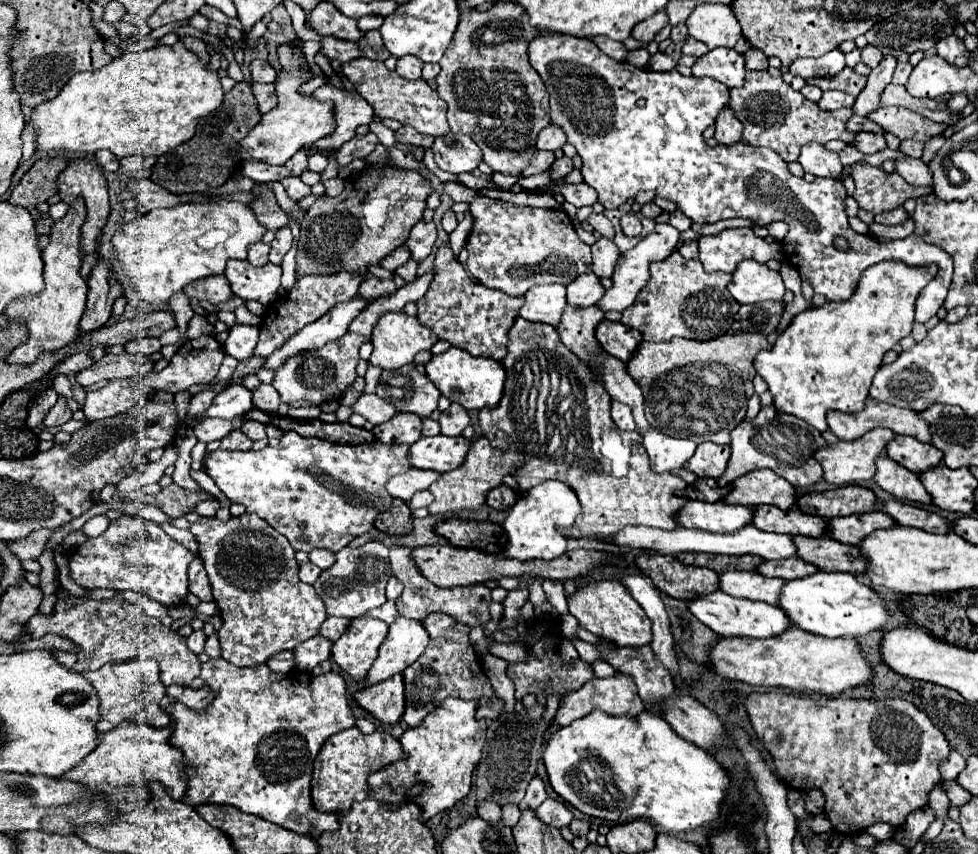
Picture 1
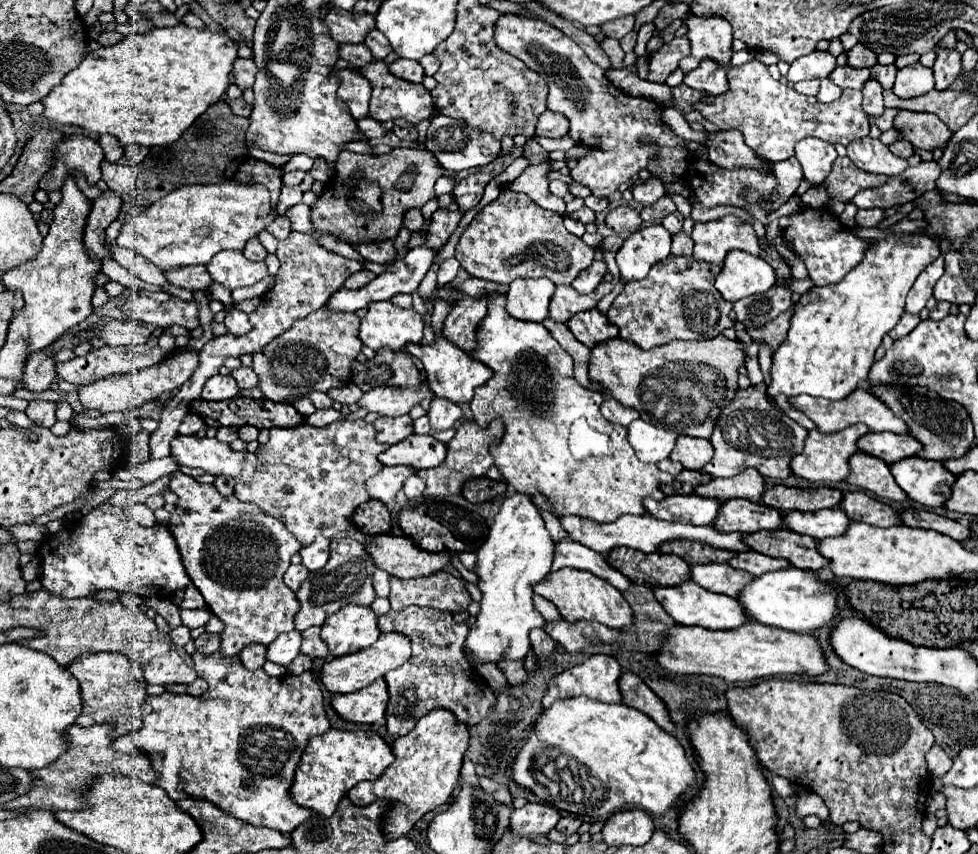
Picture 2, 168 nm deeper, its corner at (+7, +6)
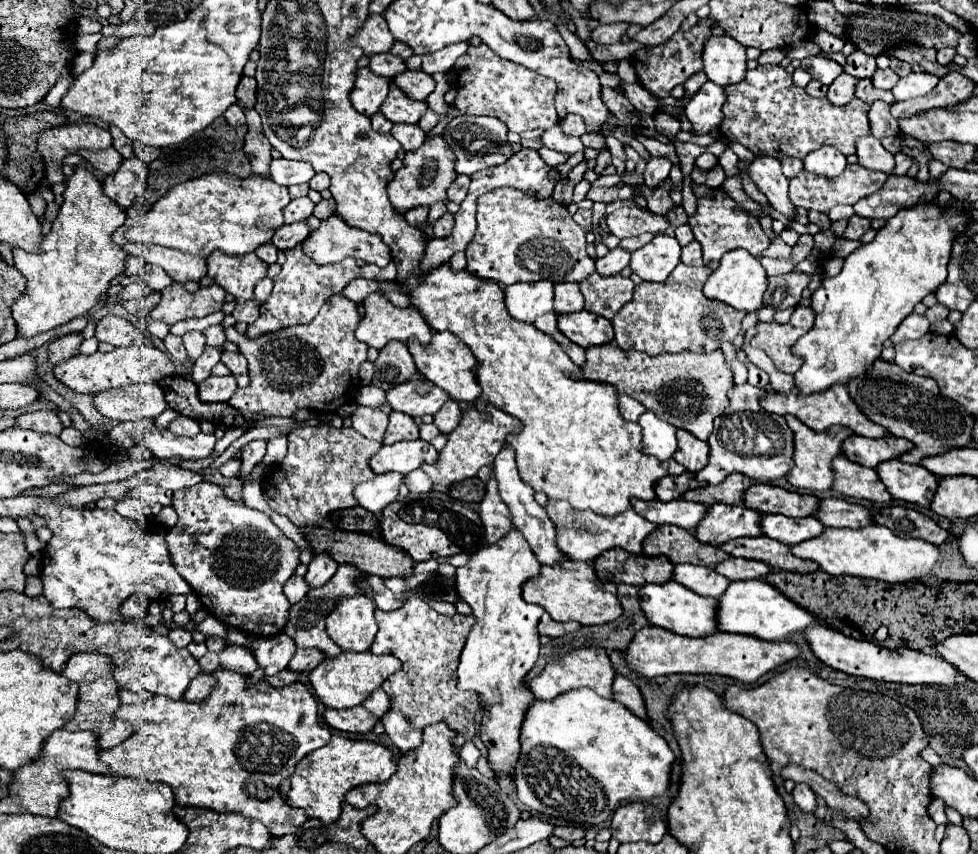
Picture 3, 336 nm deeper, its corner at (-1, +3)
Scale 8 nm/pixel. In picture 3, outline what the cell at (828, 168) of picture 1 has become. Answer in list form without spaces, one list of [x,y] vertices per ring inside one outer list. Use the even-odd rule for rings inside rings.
[[[820,146],[818,150],[812,150],[802,162],[808,172],[824,174],[830,178],[842,174],[846,168],[846,156],[832,146]]]

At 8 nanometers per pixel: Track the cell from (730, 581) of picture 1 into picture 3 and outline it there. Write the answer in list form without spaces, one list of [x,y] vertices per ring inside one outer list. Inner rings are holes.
[[[676,564],[672,570],[672,580],[700,596],[712,596],[712,598],[722,596],[730,584],[728,578],[714,572],[714,568],[696,564]]]

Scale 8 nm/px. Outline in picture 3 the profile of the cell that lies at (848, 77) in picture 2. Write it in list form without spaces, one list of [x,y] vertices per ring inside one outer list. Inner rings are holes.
[[[868,78],[858,80],[858,84],[856,84],[856,98],[860,98],[866,104],[872,104],[876,100],[882,100],[886,104],[894,104],[896,102],[896,98],[892,96],[890,90],[876,90]]]

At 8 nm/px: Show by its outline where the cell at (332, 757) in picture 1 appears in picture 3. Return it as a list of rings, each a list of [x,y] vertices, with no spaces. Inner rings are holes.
[[[332,736],[326,746],[310,752],[302,762],[298,762],[290,778],[292,786],[288,790],[288,804],[302,808],[308,818],[318,818],[322,824],[330,824],[332,820],[338,820],[348,790],[366,782],[386,782],[396,772],[396,766],[396,758],[386,746]]]

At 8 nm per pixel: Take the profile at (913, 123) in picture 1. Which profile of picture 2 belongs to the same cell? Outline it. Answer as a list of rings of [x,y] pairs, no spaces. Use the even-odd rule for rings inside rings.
[[[898,111],[894,117],[894,129],[918,149],[946,147],[952,137],[950,129],[934,113]]]

